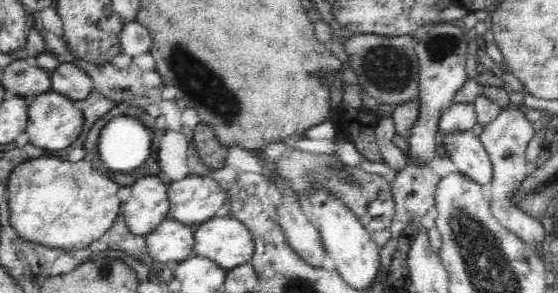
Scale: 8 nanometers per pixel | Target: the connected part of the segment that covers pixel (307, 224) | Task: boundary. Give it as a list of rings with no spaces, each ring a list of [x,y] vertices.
[[[256,150],[251,151],[252,155],[260,161],[262,167],[268,170],[266,177],[272,182],[272,186],[276,188],[279,193],[280,199],[279,202],[275,205],[275,212],[278,216],[278,225],[280,229],[284,232],[287,242],[290,244],[291,248],[294,248],[294,251],[298,252],[298,255],[302,256],[302,259],[306,260],[309,264],[312,264],[314,267],[322,267],[322,255],[325,249],[321,243],[321,237],[319,234],[319,229],[310,219],[310,216],[305,210],[305,206],[301,203],[300,199],[297,197],[296,192],[291,187],[291,183],[287,181],[284,176],[278,174],[277,163],[274,164],[274,160],[266,155],[266,152]]]

